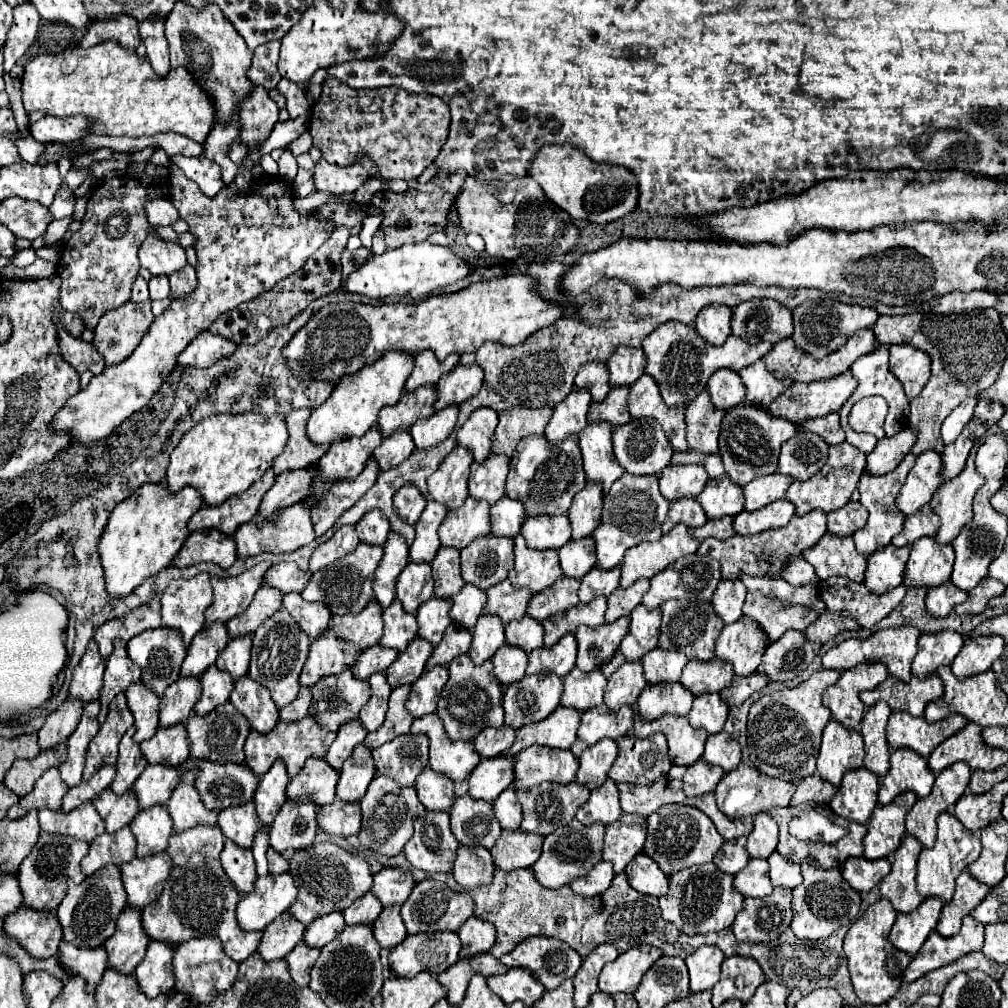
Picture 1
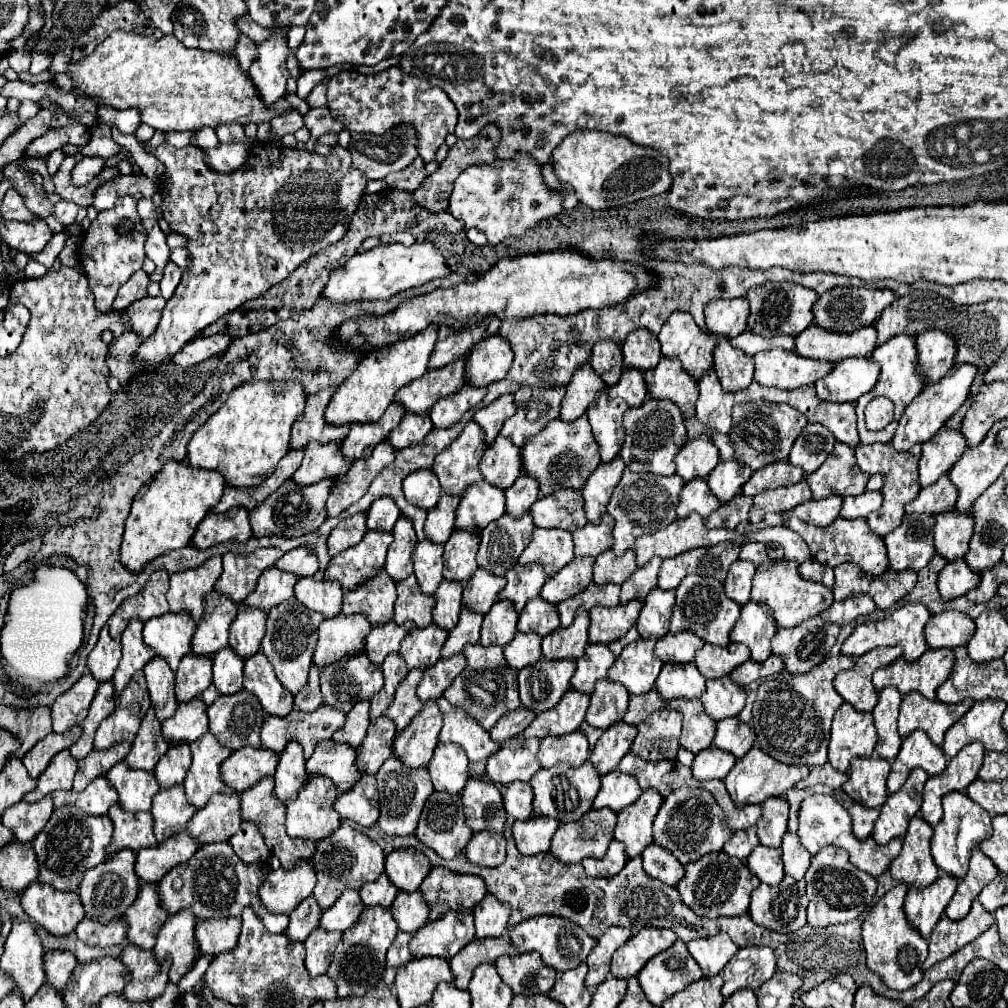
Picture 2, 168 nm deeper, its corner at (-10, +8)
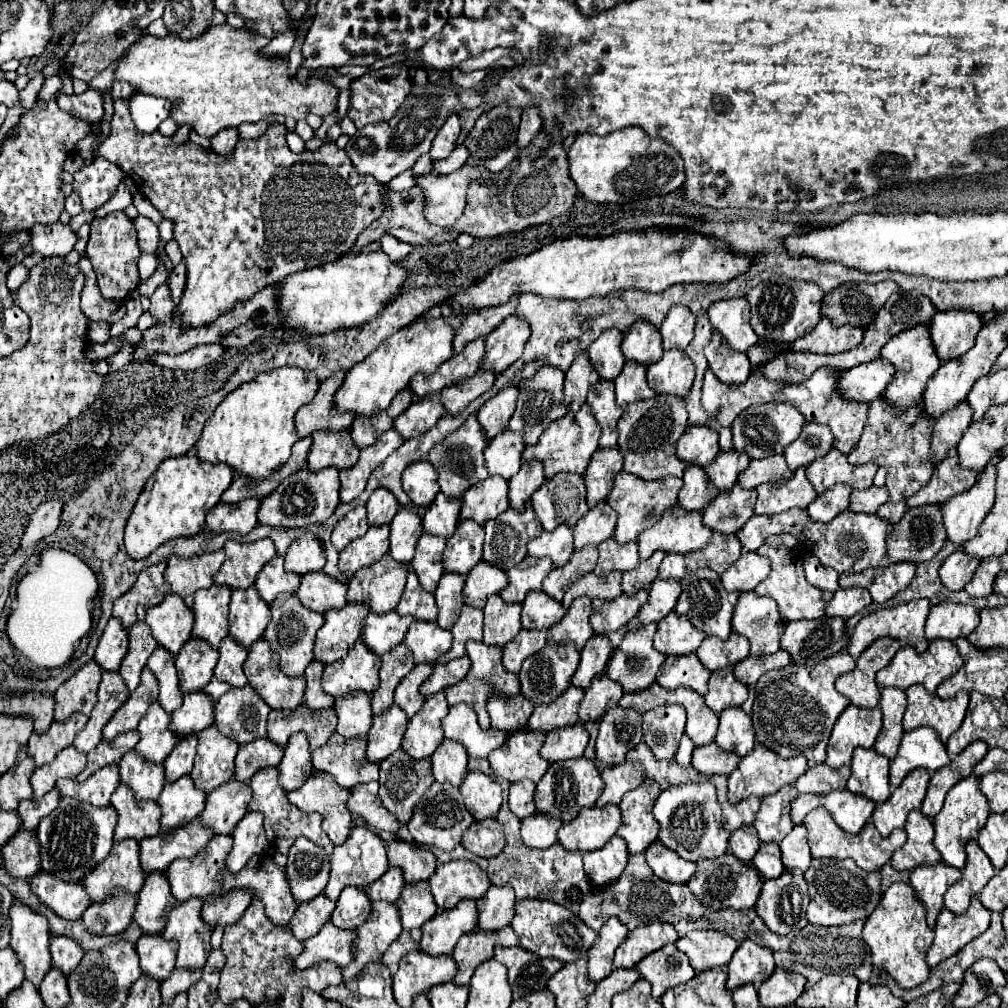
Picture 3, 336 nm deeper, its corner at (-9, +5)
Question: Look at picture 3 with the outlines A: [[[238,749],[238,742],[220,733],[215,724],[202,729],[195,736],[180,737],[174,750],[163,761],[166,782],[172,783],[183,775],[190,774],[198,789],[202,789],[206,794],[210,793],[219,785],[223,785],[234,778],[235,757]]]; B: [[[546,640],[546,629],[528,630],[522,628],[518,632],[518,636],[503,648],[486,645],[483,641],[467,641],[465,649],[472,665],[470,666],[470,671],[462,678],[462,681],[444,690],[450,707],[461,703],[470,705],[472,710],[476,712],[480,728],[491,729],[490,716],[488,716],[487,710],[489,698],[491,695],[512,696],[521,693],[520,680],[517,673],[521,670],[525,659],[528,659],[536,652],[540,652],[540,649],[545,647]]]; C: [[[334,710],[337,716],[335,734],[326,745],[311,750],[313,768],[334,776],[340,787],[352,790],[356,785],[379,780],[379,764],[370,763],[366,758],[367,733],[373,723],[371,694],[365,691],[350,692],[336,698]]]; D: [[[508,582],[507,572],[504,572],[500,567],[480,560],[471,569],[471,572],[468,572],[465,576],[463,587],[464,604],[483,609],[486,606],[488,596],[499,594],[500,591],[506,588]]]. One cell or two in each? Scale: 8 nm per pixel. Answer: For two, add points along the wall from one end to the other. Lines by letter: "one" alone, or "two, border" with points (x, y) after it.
A: two, border (197, 735), (196, 752), (190, 773)
B: two, border (503, 648), (501, 659), (503, 666), (509, 672), (516, 674)
C: two, border (335, 734), (343, 737), (366, 737)
D: one

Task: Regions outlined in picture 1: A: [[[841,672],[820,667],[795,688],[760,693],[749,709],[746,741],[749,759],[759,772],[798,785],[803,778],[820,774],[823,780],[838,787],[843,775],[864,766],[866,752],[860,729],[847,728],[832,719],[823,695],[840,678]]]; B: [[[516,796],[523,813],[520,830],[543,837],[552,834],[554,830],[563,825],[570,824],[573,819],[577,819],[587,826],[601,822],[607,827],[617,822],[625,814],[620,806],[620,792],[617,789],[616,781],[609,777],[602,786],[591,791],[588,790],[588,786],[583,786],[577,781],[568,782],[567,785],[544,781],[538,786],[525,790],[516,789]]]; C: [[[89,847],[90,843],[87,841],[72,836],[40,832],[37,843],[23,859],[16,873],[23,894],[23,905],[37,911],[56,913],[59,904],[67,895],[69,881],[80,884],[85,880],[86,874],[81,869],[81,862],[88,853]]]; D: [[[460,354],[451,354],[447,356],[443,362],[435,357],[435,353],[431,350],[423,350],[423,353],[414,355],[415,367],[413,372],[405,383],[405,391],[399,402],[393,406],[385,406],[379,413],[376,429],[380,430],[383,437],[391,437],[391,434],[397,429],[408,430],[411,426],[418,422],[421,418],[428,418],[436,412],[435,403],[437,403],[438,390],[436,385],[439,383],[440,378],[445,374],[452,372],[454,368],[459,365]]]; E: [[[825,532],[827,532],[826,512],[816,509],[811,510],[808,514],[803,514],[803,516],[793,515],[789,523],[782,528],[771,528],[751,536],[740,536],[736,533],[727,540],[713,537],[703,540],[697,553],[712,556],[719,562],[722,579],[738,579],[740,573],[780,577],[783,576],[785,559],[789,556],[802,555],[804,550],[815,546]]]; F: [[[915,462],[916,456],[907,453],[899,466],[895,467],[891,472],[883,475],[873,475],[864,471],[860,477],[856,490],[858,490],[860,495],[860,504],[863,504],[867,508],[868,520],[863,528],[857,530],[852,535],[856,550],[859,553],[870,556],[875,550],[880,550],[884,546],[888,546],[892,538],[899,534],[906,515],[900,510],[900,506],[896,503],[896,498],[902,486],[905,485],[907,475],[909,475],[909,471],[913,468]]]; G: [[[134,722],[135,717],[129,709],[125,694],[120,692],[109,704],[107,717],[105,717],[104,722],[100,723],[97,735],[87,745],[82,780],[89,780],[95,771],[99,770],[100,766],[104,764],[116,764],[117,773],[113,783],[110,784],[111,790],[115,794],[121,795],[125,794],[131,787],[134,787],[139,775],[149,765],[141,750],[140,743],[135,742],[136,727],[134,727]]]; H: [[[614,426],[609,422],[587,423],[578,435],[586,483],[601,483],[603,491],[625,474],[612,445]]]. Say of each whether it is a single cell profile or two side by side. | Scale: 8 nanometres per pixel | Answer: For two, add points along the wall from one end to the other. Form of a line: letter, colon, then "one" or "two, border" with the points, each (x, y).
A: two, border (831, 718), (821, 733), (818, 756), (815, 760), (815, 769), (817, 771)
B: two, border (590, 791), (586, 801), (576, 811), (576, 818)
C: one
D: two, border (435, 386), (429, 384), (419, 385), (405, 391)
E: one
F: one
G: two, border (133, 727), (119, 741), (116, 763)
H: one

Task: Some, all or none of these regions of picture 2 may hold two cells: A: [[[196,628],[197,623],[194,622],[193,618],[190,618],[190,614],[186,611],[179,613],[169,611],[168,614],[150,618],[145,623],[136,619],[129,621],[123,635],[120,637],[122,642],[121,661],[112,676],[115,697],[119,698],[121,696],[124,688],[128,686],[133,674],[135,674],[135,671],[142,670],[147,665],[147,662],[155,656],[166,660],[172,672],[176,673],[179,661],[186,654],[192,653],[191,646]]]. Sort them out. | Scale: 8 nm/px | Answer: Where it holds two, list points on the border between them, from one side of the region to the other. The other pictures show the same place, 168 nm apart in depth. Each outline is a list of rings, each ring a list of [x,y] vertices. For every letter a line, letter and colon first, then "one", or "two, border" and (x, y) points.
A: two, border (144, 623), (141, 631), (142, 640), (156, 655)

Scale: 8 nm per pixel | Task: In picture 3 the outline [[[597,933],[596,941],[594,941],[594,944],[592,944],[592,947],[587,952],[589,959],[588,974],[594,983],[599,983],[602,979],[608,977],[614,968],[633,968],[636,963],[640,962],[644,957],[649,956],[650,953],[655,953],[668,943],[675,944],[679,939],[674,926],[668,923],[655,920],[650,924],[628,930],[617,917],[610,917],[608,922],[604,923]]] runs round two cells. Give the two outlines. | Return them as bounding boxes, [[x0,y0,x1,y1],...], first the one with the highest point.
[[587,917,628,983],[614,920,678,968]]

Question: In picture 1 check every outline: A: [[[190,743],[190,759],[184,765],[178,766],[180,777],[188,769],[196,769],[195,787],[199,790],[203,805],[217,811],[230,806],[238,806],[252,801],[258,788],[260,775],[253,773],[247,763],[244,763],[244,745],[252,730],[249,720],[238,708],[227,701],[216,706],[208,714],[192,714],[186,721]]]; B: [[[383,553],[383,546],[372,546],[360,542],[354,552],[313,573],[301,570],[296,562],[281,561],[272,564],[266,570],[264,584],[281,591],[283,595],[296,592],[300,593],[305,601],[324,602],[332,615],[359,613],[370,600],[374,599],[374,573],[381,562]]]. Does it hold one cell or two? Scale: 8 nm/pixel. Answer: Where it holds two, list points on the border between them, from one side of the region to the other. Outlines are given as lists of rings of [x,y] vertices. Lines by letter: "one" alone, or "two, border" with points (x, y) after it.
A: two, border (190, 759), (217, 761), (243, 763)
B: two, border (311, 573), (304, 587), (299, 592)

